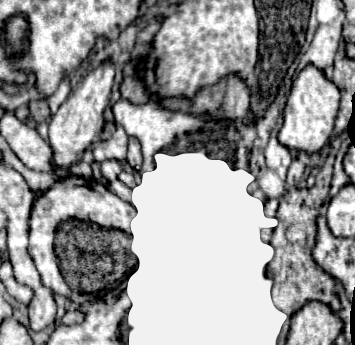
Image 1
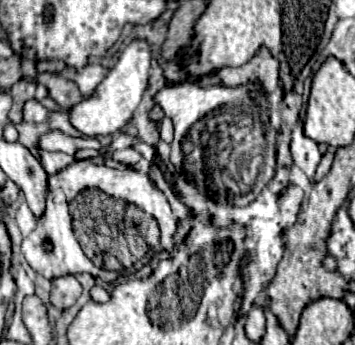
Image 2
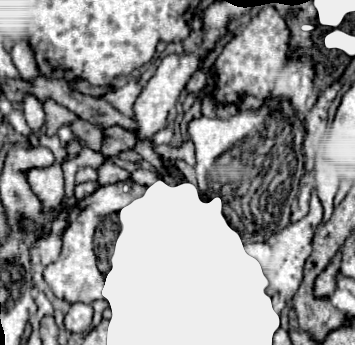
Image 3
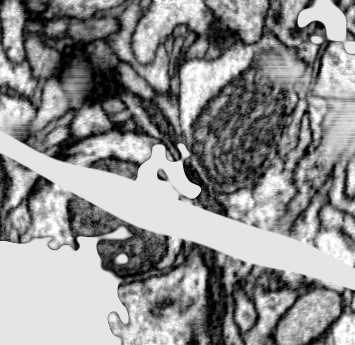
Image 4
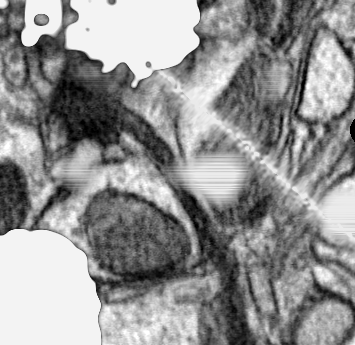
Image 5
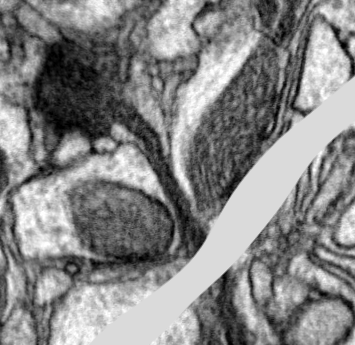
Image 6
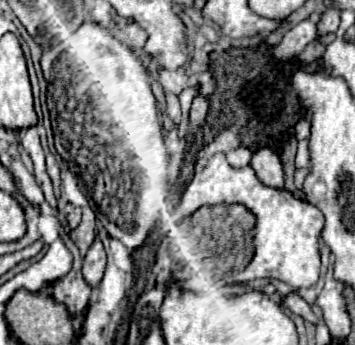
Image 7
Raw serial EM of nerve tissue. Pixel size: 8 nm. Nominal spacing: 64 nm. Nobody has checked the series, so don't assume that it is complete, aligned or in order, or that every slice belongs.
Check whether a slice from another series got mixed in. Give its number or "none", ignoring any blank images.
none

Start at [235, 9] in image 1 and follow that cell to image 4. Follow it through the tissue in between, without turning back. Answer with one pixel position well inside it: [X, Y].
[241, 8]

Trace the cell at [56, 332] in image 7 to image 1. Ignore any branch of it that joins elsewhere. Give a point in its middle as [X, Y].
[312, 332]

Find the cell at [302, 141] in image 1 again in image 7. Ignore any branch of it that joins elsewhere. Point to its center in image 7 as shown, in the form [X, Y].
[4, 96]

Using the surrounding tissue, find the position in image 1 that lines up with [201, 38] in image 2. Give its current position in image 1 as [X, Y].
[165, 50]

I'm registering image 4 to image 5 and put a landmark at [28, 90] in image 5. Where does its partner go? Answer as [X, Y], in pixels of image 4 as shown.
[25, 57]

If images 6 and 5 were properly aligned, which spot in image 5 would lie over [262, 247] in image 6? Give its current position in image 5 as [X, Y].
[257, 240]

